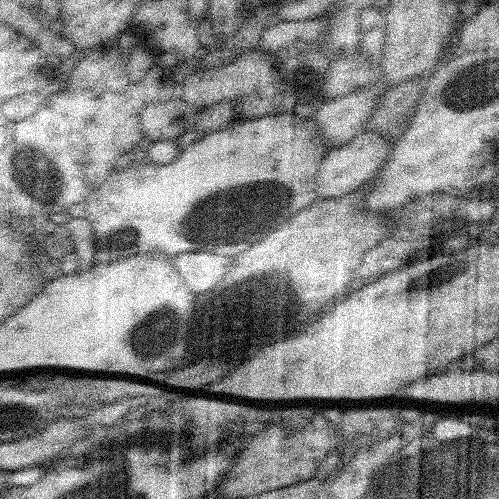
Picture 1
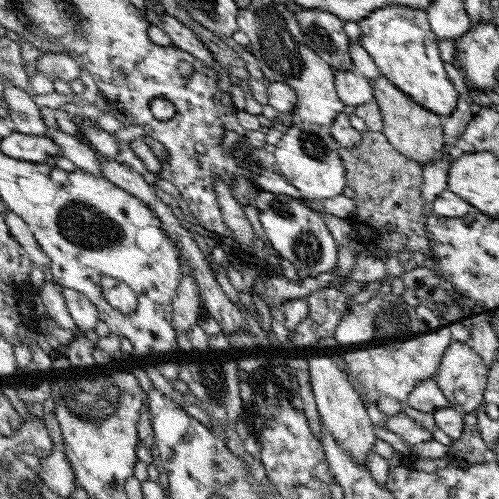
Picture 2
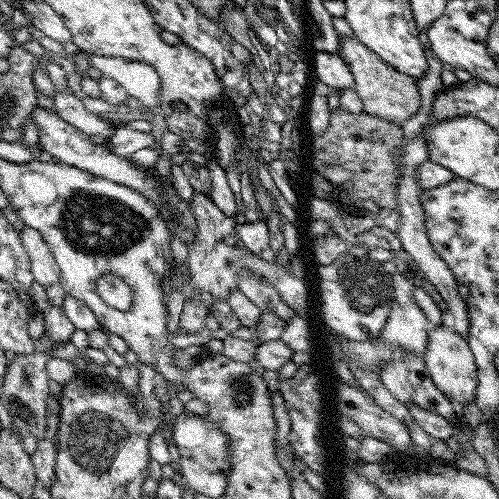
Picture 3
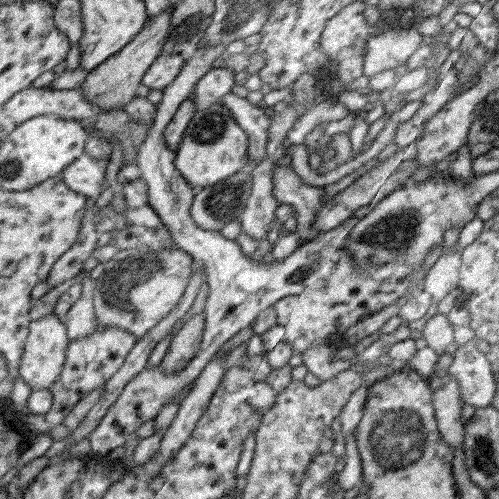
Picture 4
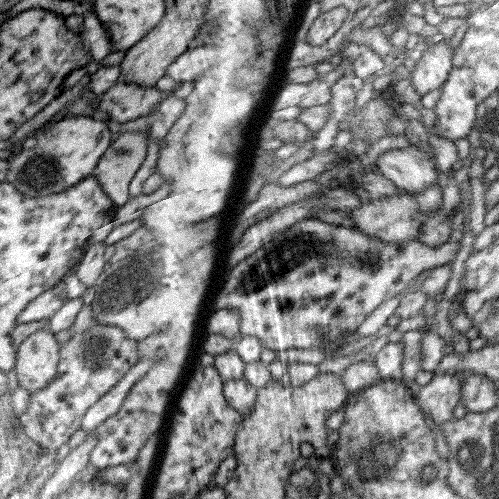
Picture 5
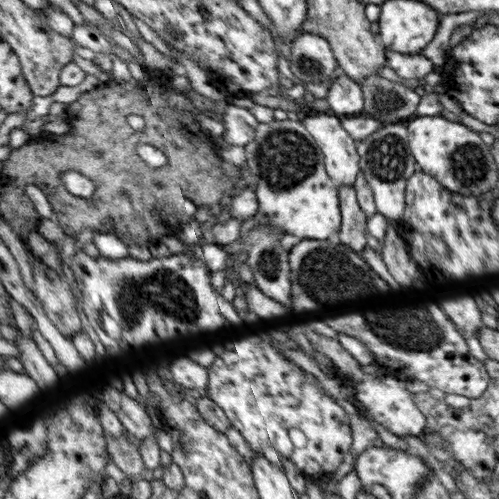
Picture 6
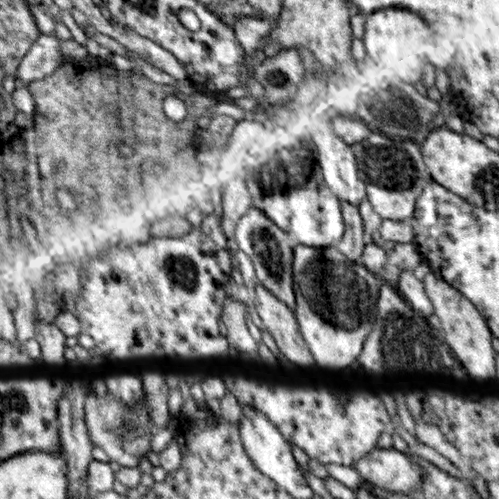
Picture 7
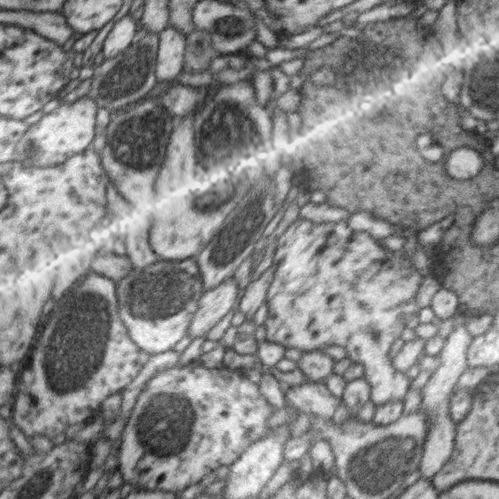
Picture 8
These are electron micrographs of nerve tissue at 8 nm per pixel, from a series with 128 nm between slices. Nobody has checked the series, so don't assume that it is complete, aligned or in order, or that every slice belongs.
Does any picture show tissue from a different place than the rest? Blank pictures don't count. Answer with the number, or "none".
1

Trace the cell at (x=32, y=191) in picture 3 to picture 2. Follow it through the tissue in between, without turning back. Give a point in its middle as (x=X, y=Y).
(x=88, y=228)

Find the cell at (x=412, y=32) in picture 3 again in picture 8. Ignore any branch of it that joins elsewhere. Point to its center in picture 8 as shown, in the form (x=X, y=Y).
(x=95, y=2)

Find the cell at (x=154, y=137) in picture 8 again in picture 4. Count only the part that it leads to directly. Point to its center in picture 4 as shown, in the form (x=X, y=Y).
(x=86, y=176)

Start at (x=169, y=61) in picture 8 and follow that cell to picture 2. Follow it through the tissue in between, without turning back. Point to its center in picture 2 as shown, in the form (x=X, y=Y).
(x=354, y=90)

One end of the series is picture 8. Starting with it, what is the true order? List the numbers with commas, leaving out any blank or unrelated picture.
8, 7, 6, 5, 4, 3, 2

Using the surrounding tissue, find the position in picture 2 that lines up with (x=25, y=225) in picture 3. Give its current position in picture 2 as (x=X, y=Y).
(x=24, y=226)

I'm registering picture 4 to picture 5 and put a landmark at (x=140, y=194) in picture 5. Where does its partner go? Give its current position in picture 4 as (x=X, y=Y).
(x=123, y=195)

